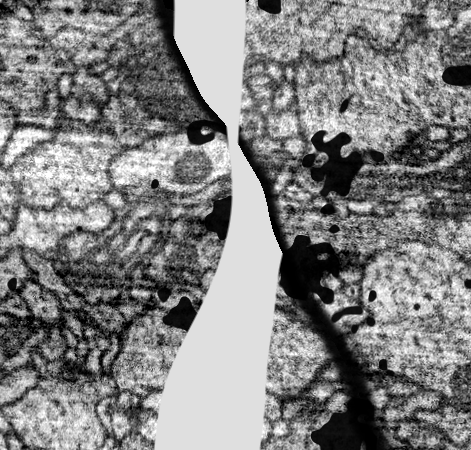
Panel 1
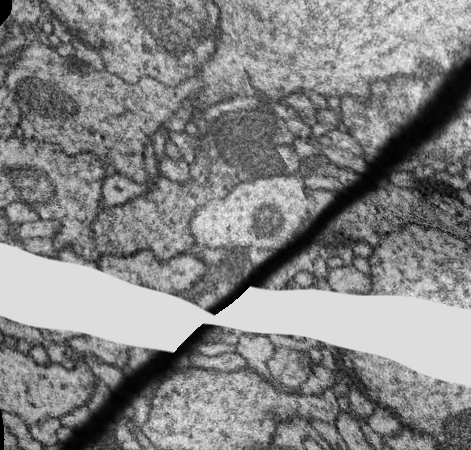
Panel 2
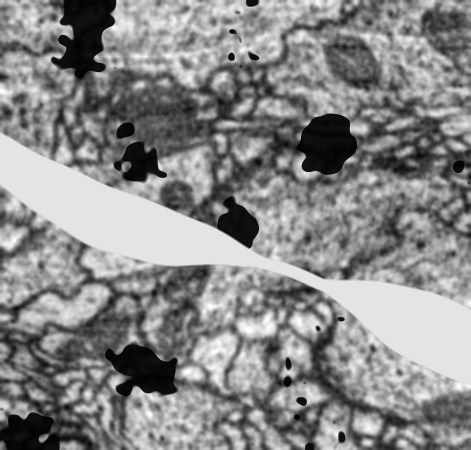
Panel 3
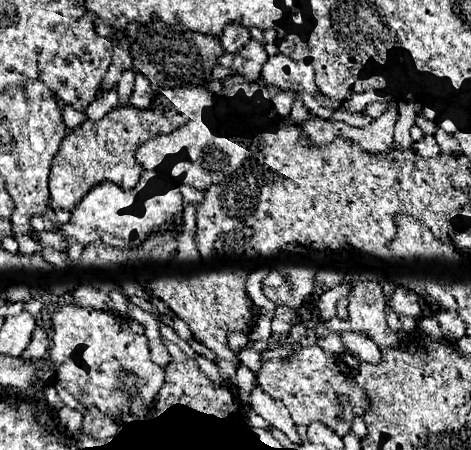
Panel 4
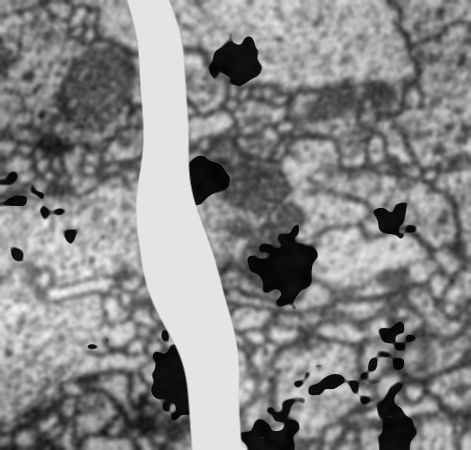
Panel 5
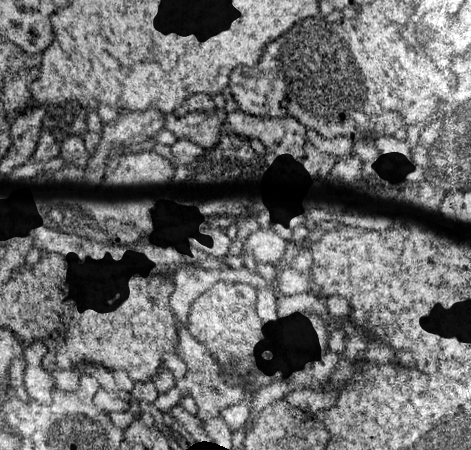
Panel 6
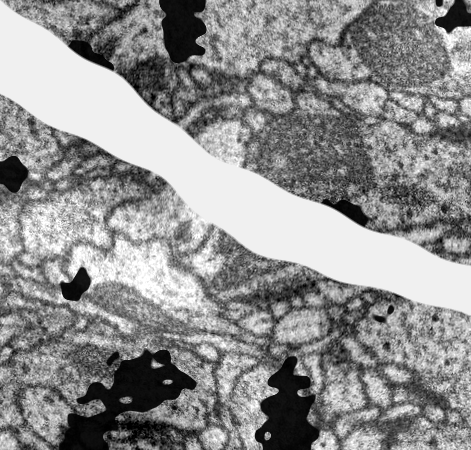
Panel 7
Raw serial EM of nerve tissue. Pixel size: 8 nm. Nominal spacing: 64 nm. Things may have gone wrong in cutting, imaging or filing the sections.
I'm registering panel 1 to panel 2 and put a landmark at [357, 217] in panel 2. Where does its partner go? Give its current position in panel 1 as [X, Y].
[349, 244]

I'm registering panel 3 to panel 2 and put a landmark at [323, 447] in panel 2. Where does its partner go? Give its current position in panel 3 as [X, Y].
[286, 438]

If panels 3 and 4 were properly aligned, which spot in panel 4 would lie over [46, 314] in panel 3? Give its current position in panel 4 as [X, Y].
[98, 216]

